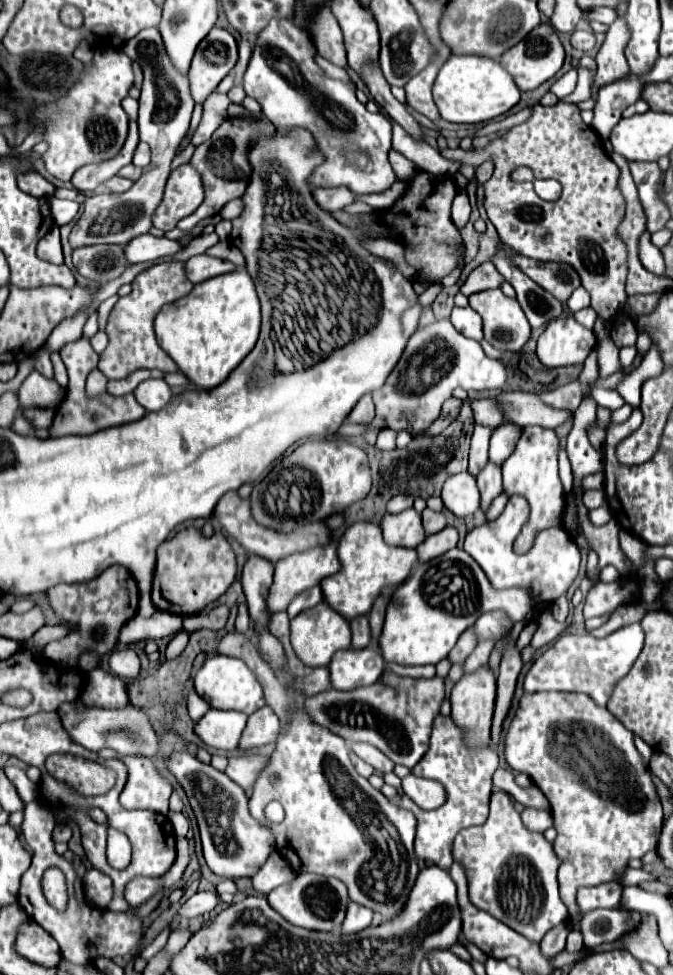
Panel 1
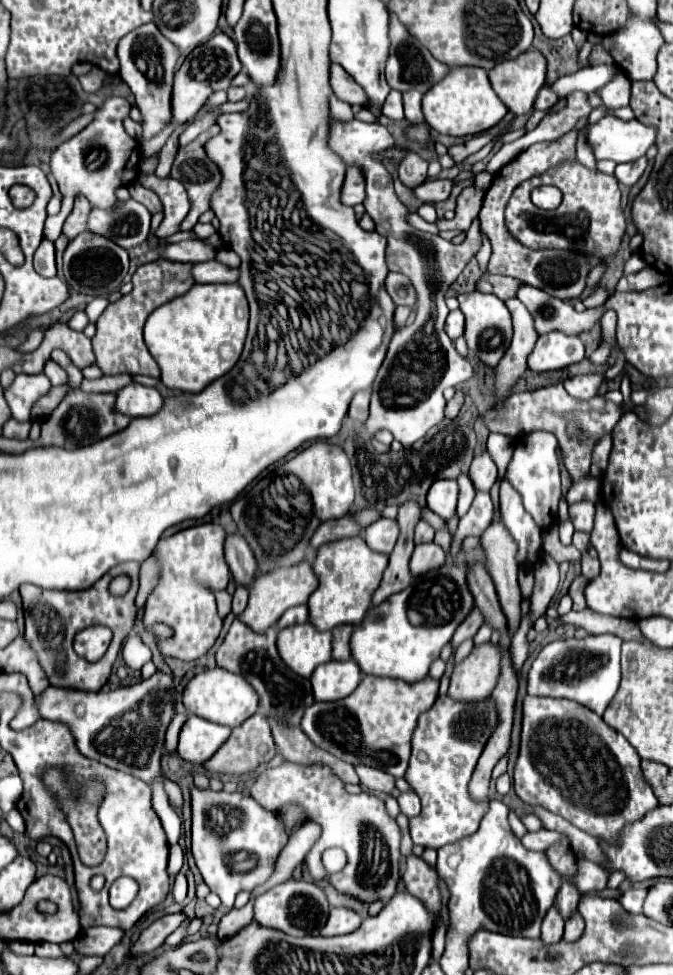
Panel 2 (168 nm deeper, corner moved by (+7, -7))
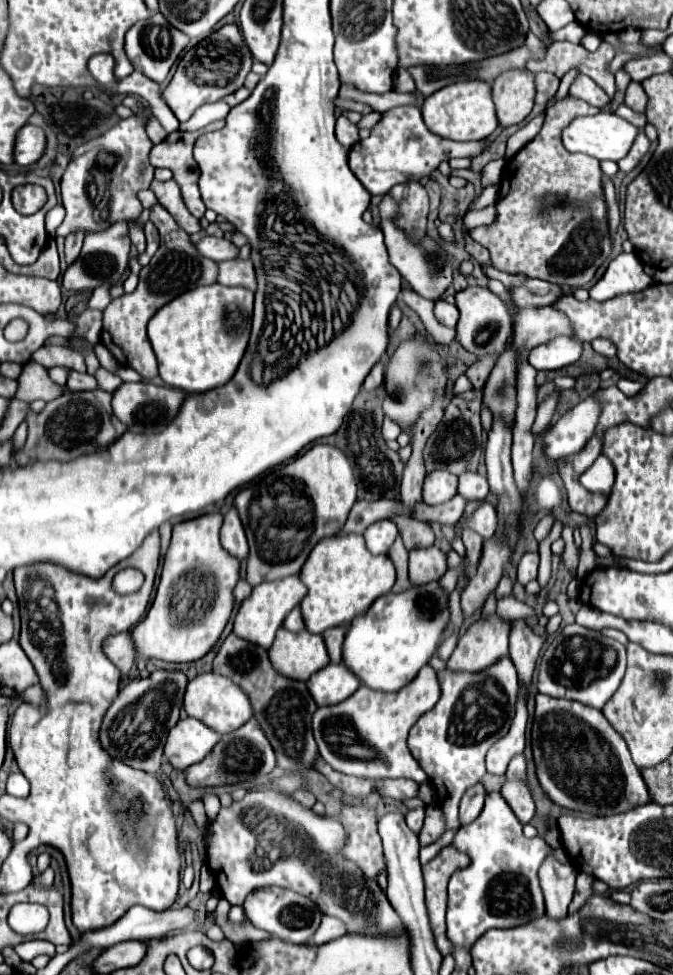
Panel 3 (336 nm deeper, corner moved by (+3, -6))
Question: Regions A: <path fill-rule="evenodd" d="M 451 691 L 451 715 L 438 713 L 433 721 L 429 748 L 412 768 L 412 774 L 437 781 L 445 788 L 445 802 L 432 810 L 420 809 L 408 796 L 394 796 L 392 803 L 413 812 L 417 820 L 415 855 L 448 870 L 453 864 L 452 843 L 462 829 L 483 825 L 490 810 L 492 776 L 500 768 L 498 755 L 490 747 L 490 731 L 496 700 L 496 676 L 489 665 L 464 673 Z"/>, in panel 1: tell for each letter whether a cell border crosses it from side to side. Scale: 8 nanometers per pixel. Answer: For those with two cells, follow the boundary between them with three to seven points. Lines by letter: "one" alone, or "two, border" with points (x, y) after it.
A: two, border (451, 715), (450, 717), (465, 733), (465, 741), (469, 745), (489, 744)

